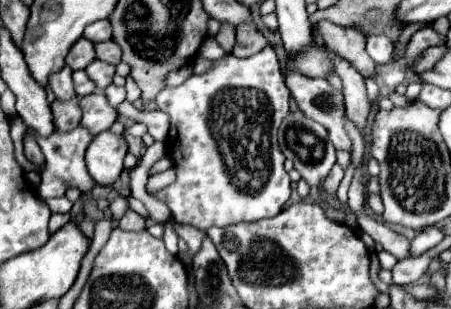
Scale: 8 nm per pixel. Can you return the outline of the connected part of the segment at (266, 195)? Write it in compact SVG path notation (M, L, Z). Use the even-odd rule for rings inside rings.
M266 46L250 58L224 56L214 60L204 74L190 76L184 84L164 88L156 96L158 110L170 116L166 154L174 162L176 180L152 192L152 196L170 208L174 222L190 224L206 232L212 226L262 220L278 214L286 206L290 200L290 178L284 170L284 154L280 154L278 146L278 128L284 114L288 114L284 100L290 100L290 94L272 46Z

